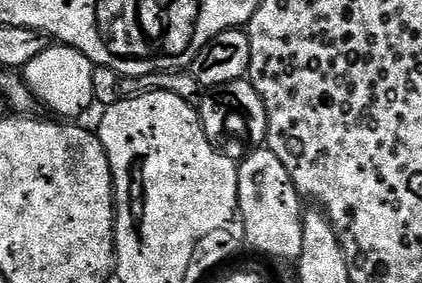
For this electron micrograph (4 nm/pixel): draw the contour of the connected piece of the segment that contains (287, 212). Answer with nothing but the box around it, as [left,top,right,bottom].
[239,147,303,263]

